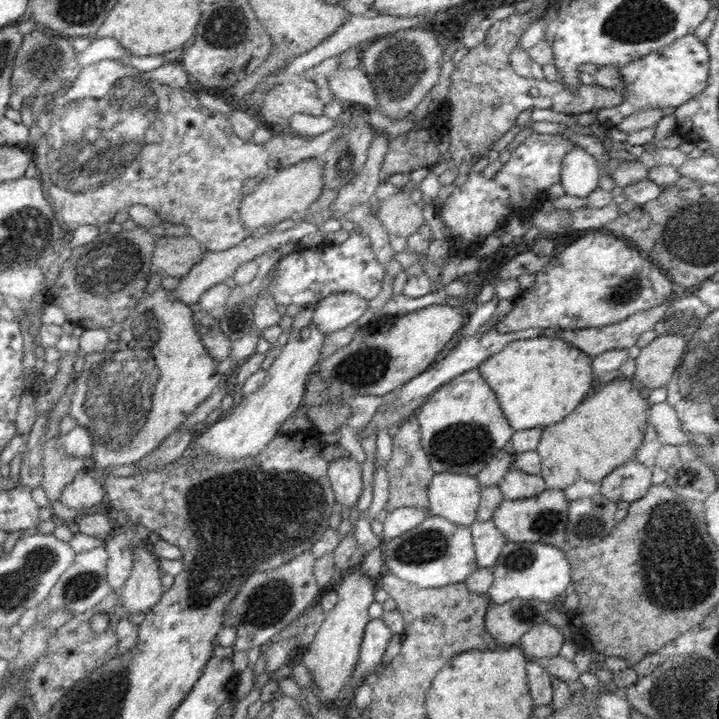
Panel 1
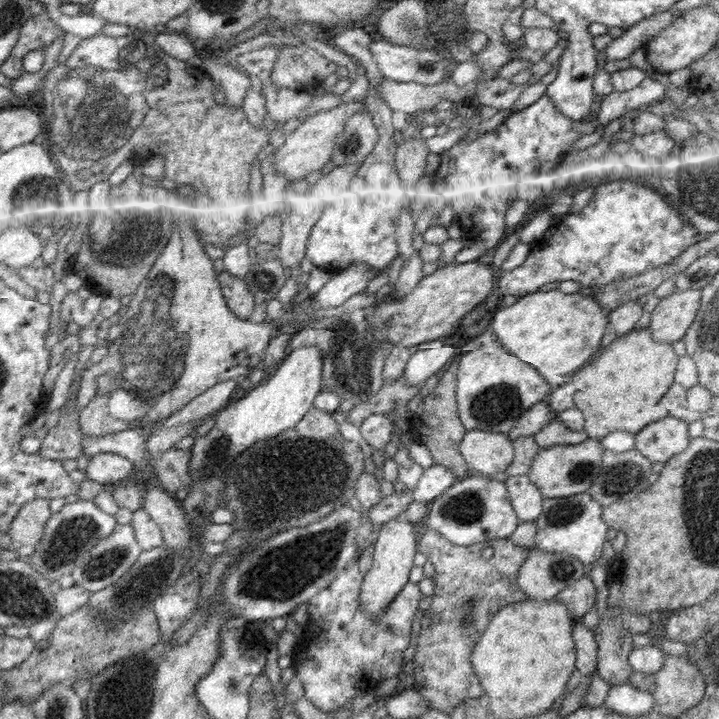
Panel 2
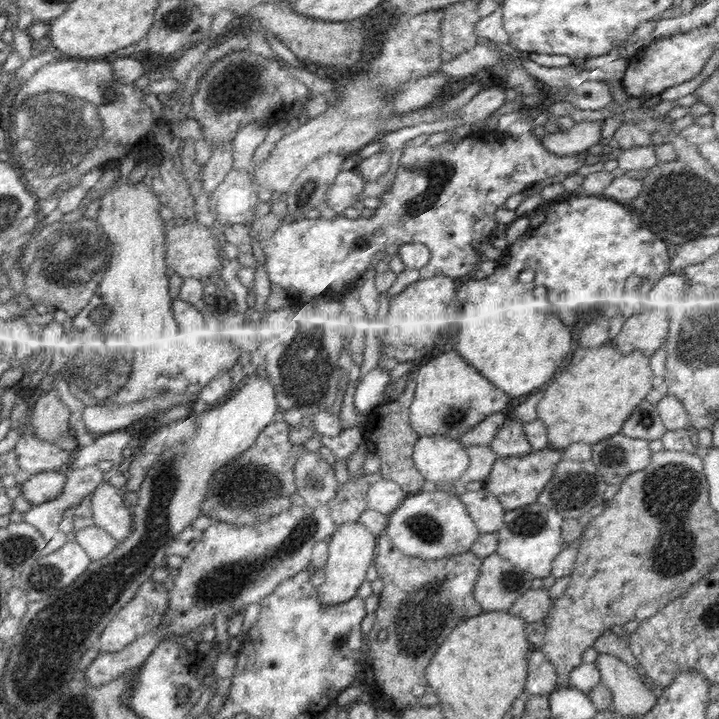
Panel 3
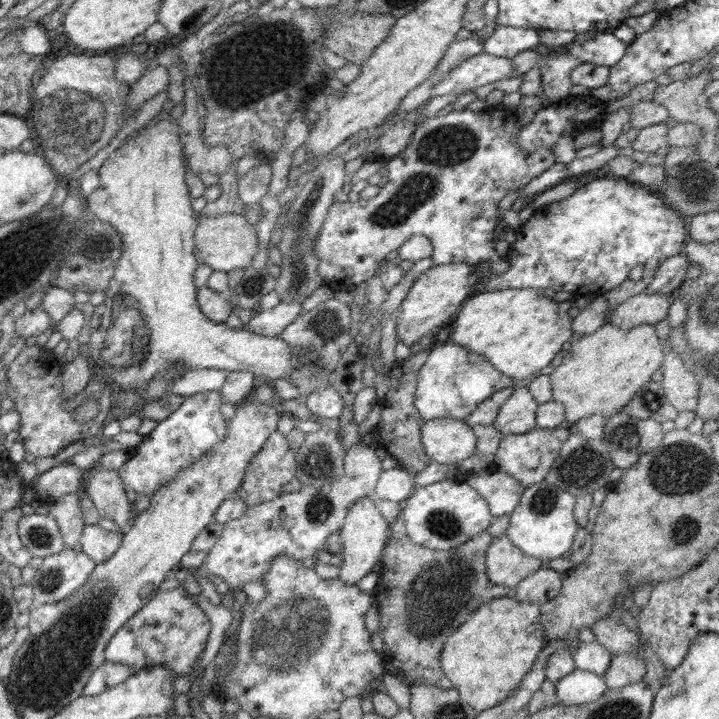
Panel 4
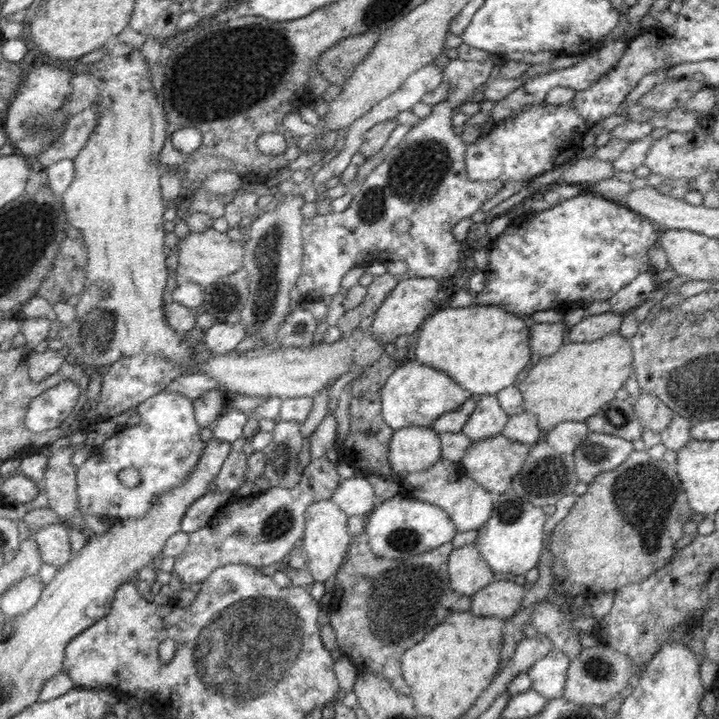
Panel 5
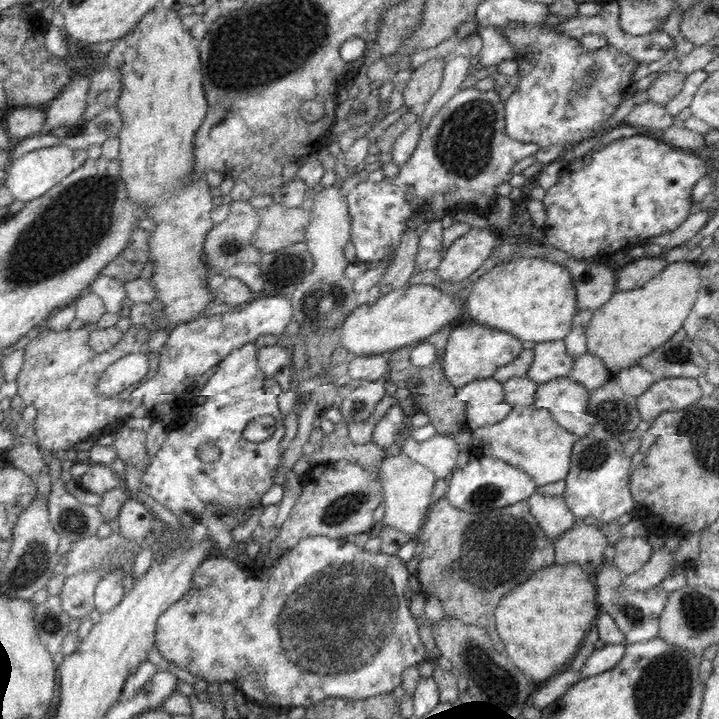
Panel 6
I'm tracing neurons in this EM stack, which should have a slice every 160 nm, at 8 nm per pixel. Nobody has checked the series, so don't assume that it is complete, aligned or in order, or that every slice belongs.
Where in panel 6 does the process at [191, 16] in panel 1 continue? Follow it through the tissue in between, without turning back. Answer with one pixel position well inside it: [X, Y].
[102, 8]

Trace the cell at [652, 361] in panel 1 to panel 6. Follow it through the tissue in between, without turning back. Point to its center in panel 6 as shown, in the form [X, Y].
[641, 270]

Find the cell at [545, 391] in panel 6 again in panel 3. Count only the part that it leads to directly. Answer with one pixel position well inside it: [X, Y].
[516, 482]

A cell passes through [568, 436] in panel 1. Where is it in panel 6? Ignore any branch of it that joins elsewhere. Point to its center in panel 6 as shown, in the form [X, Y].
[634, 322]

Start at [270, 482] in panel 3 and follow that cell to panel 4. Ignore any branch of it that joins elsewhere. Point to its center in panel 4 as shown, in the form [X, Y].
[274, 466]

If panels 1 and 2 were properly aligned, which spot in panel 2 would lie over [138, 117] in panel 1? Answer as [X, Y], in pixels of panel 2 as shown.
[143, 83]

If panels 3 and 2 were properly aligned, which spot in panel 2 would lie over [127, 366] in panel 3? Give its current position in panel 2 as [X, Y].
[183, 347]

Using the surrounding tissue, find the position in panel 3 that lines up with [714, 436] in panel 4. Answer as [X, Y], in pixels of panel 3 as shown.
[708, 457]

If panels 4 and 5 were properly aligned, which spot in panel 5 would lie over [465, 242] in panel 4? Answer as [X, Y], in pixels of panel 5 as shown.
[433, 257]

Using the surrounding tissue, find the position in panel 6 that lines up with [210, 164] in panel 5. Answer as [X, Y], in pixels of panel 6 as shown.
[254, 135]

